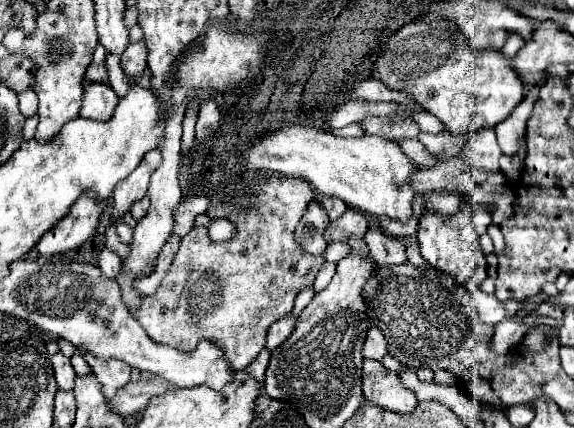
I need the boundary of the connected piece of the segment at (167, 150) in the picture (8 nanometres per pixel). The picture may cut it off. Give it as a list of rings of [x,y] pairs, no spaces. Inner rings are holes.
[[[178,106],[172,112],[170,122],[166,124],[166,138],[164,138],[162,146],[158,148],[162,152],[162,164],[158,166],[158,170],[154,170],[152,180],[150,180],[150,190],[148,190],[150,208],[148,208],[148,214],[142,220],[138,220],[138,224],[134,228],[134,238],[128,244],[130,252],[126,258],[122,258],[122,270],[130,272],[134,276],[134,280],[140,280],[152,272],[160,248],[166,244],[168,236],[174,230],[174,222],[176,222],[174,212],[182,200],[182,192],[180,192],[180,184],[178,184],[178,166],[180,166],[180,136],[182,136],[184,112],[186,112],[186,106]]]

